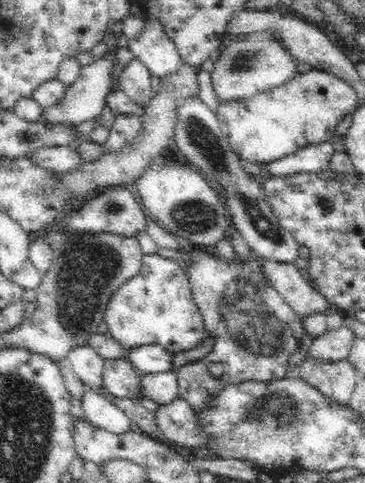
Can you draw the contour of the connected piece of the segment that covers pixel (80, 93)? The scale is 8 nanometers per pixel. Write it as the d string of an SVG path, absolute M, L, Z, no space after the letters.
M115 52L104 54L103 57L96 57L93 63L82 66L77 80L66 87L65 94L61 98L59 106L51 106L43 110L43 116L39 122L53 126L76 126L80 123L93 120L101 115L106 104L106 96L109 94L112 66L114 65Z

